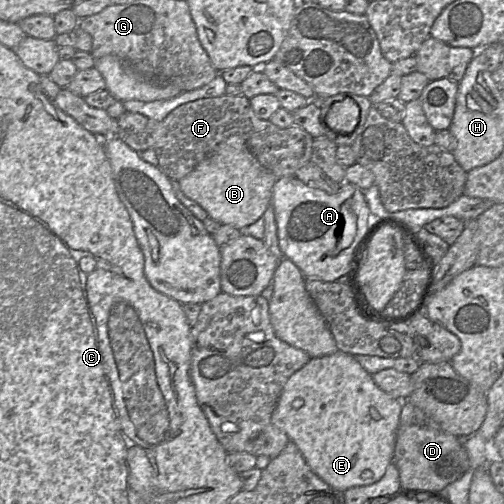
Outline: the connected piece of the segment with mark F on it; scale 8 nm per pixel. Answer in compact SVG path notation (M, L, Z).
M243 94L193 100L176 107L161 121L129 111L116 120L115 136L137 152L154 149L158 157L157 166L174 181L192 172L221 142L235 134L245 139L258 162L277 178L295 176L297 170L311 162L314 138L296 124L280 128L269 119L259 118L250 105L250 99Z

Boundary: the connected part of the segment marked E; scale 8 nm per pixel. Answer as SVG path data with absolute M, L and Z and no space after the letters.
M338 350L336 353L323 357L311 358L301 369L296 371L286 382L272 413L272 423L281 429L294 442L310 469L324 482L336 490L345 492L356 486L366 486L378 482L385 474L387 467L393 463L397 430L400 423L400 415L403 401L389 396L374 382L372 375L368 373L353 355Z

